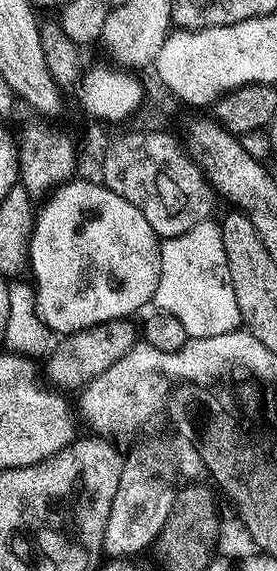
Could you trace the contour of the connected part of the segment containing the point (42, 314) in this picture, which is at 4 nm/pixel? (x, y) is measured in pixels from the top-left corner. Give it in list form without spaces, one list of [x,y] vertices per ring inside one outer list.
[[[71,178],[65,183],[58,185],[45,197],[46,205],[39,207],[36,212],[36,219],[31,227],[28,237],[28,272],[34,275],[32,279],[32,307],[42,325],[45,328],[51,328],[53,332],[59,334],[69,334],[71,332],[79,332],[88,326],[96,326],[100,322],[108,322],[109,320],[125,320],[133,317],[133,312],[141,310],[145,304],[149,305],[154,298],[155,282],[158,280],[158,249],[160,247],[160,237],[152,230],[152,226],[148,226],[148,218],[144,218],[144,214],[140,214],[140,210],[136,210],[136,206],[132,206],[132,202],[128,202],[124,198],[120,198],[120,194],[116,194],[112,190],[108,190],[106,185],[101,182],[93,184],[90,180],[78,180],[79,178]]]

